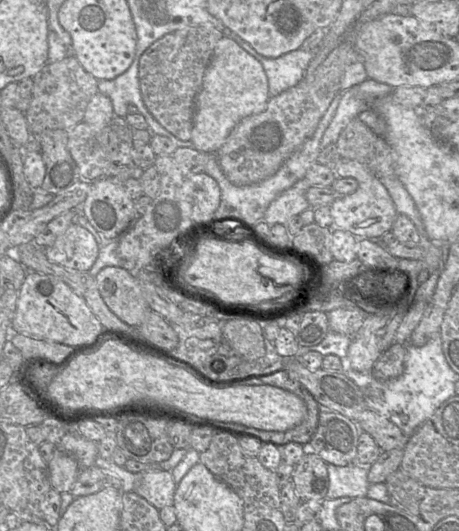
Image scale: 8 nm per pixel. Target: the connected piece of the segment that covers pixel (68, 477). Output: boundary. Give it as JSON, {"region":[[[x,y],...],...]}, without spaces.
{"region":[[[55,447],[54,455],[47,466],[51,487],[59,493],[70,492],[81,470],[77,460]]]}

